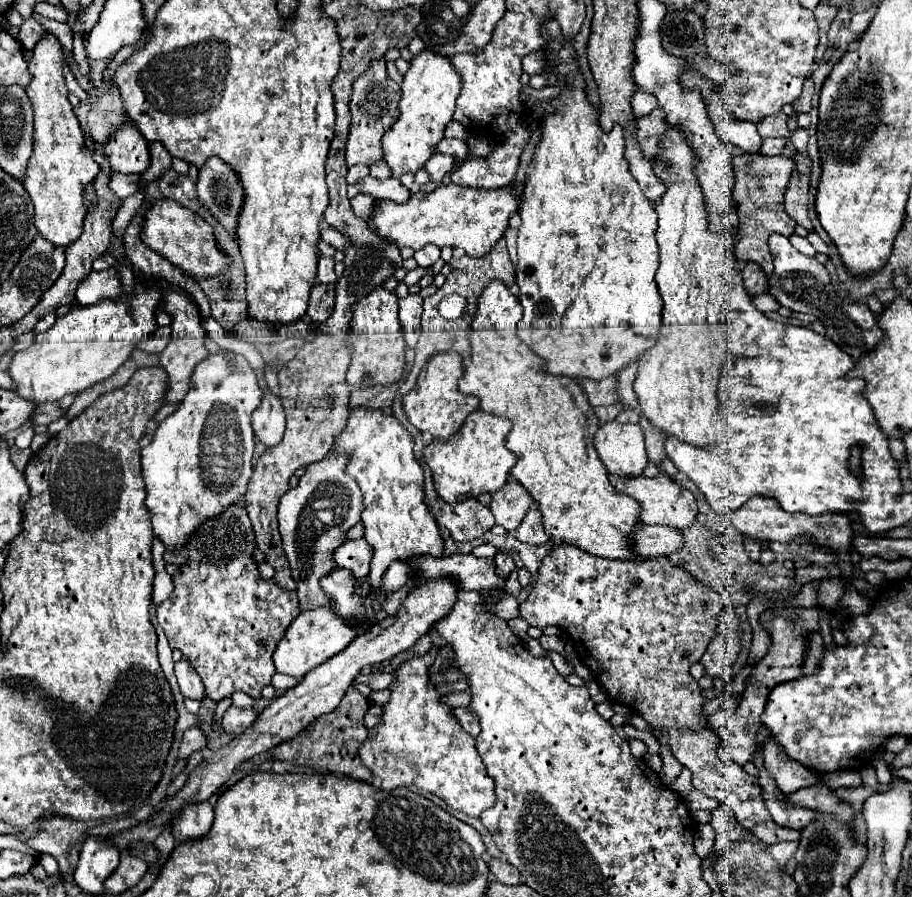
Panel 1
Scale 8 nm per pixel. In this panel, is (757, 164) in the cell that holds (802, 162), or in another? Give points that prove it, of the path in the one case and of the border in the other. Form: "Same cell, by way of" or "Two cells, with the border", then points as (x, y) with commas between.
Two cells, with the border (790, 155), (795, 168), (784, 194), (783, 205), (787, 215), (792, 217), (798, 224)

